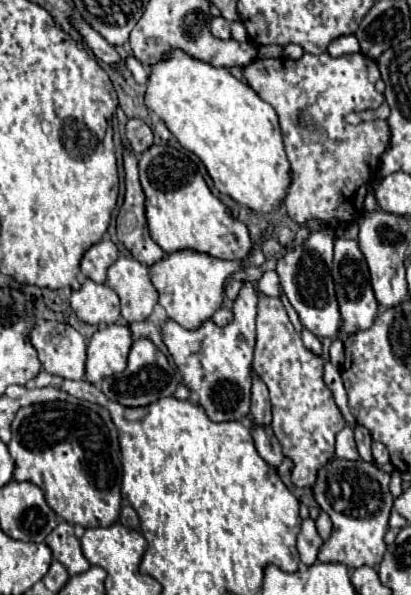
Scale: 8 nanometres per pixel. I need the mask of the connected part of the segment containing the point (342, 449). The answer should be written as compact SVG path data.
M343 427L337 433L337 439L335 439L335 455L337 457L347 457L351 461L359 459L359 453L355 453L355 441L353 441L353 429L351 427Z

